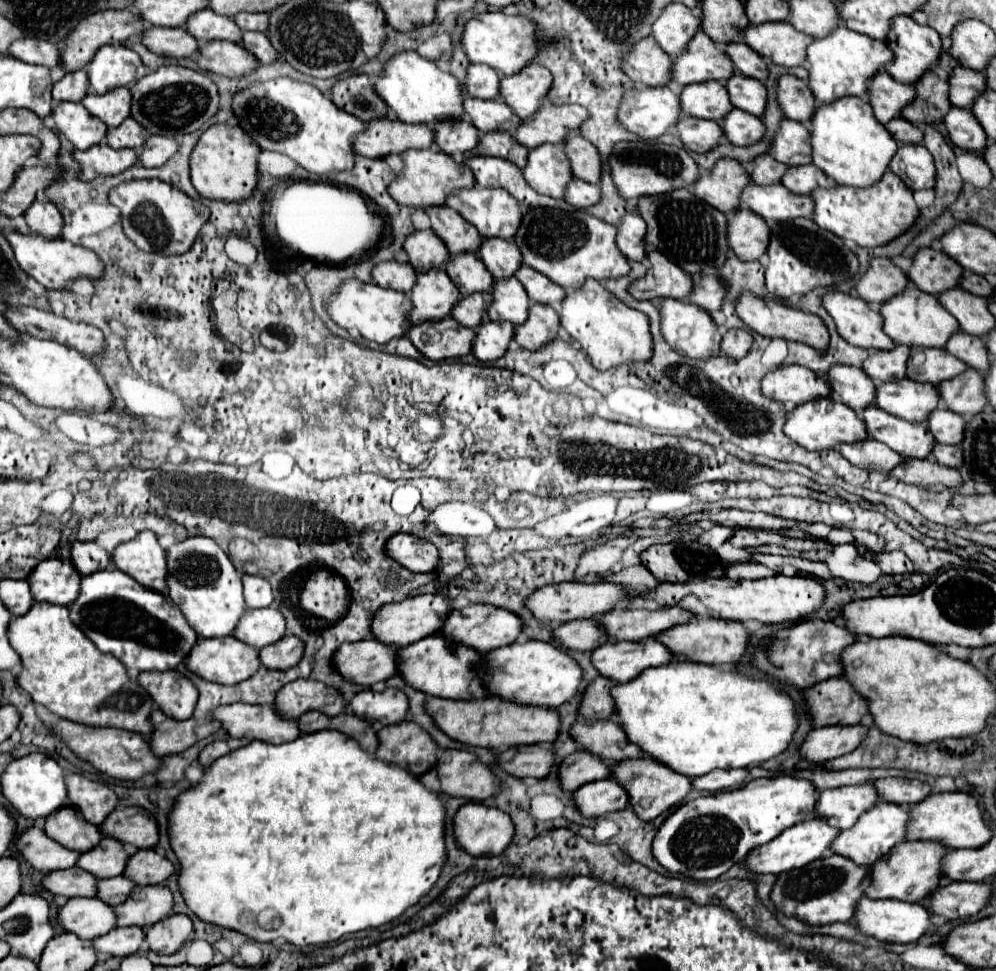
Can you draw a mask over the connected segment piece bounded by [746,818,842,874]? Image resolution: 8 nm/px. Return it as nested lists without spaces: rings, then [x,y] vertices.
[[[808,818],[788,830],[784,830],[780,836],[776,836],[772,842],[758,846],[756,850],[750,852],[748,856],[748,868],[756,874],[780,874],[784,870],[794,870],[800,866],[806,866],[808,862],[814,862],[816,858],[822,858],[832,842],[840,836],[842,830],[836,830],[834,826],[830,826],[826,820],[822,818]]]

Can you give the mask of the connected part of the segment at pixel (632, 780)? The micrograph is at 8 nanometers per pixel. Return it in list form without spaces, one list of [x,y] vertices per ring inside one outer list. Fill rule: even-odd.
[[[650,756],[618,762],[614,766],[612,776],[628,790],[630,806],[634,808],[638,818],[642,818],[646,822],[654,820],[656,816],[660,816],[664,812],[668,812],[672,806],[680,804],[688,796],[688,792],[692,792],[692,778],[674,772],[672,768],[668,768],[666,764],[660,764],[658,760],[654,760]]]

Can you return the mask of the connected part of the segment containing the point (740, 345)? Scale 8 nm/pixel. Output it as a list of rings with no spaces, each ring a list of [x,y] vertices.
[[[742,328],[728,330],[724,334],[724,338],[722,338],[722,344],[720,344],[722,352],[728,358],[736,358],[736,360],[742,358],[742,356],[746,356],[746,352],[750,350],[750,346],[752,346],[752,336],[746,330],[742,330]]]

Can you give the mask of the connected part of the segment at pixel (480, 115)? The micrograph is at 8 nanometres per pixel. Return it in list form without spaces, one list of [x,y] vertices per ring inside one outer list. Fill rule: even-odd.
[[[464,98],[464,118],[468,118],[480,134],[486,134],[492,130],[512,132],[520,122],[518,116],[514,120],[512,110],[508,110],[504,102],[478,100],[478,98]]]

